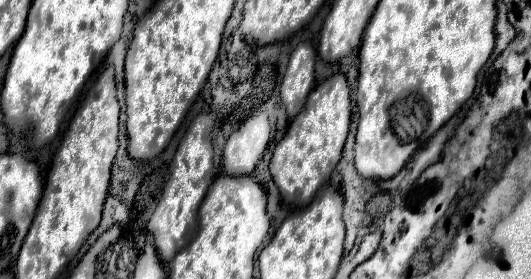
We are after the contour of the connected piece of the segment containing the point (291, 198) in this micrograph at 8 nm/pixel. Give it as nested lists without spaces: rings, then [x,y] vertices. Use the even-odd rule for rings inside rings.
[[[336,74],[314,88],[300,110],[300,114],[290,122],[286,136],[278,142],[270,172],[280,188],[282,198],[294,206],[308,206],[324,180],[330,178],[336,168],[348,130],[350,130],[350,88],[344,74]]]

